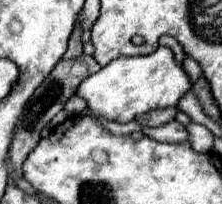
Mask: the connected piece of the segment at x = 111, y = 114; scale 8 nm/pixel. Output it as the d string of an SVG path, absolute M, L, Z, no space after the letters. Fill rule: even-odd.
M159 47L151 55L143 57L119 57L105 65L95 75L87 77L79 89L77 97L87 101L89 115L95 119L107 119L115 123L129 123L147 111L177 105L185 91L191 89L189 77L183 67L175 63L171 49Z

